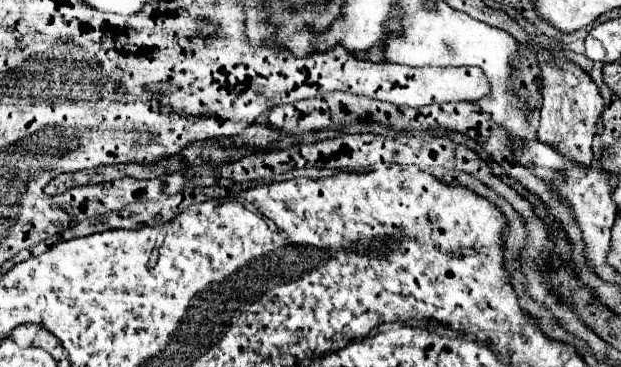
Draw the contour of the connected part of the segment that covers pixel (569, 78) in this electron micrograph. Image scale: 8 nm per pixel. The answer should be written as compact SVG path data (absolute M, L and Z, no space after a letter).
M536 51L540 67L542 67L542 95L544 105L540 109L540 127L538 127L538 141L554 147L560 155L570 161L580 163L582 167L590 167L592 163L592 139L596 133L596 123L600 113L604 111L604 99L600 97L594 81L584 73L578 65L556 59L548 51Z

